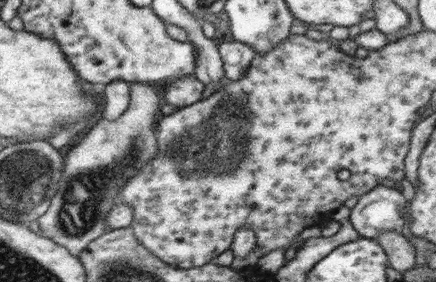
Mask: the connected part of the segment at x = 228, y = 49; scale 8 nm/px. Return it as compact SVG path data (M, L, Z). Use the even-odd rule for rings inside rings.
M232 41L221 43L219 53L225 77L238 81L247 73L256 52L249 44Z

